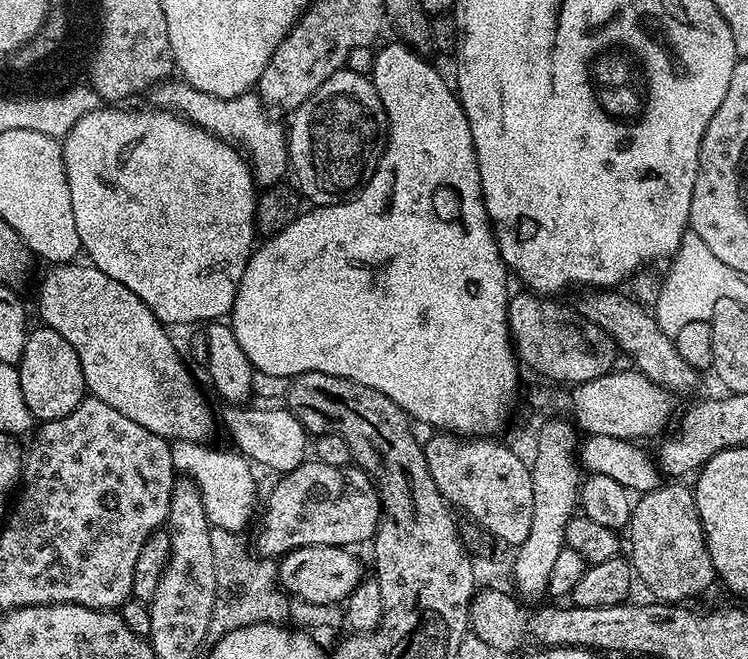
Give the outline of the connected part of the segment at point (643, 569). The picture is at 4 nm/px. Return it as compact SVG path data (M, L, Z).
M664 482L659 488L643 493L633 503L626 529L626 544L632 547L630 563L635 579L640 580L660 602L692 602L712 580L717 579L706 546L696 494L684 482Z

